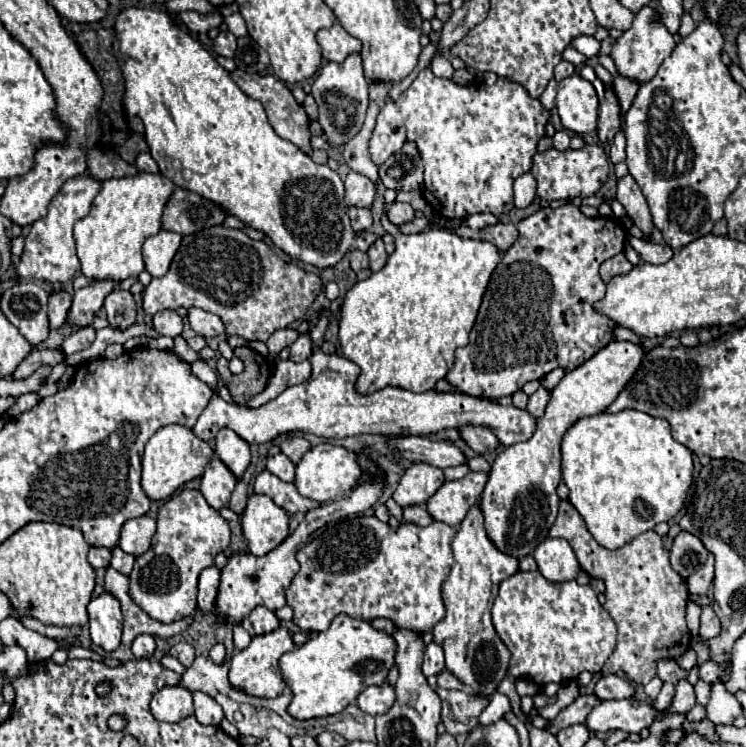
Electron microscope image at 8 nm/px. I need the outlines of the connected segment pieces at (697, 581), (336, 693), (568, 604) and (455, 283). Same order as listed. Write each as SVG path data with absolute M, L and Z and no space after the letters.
M710 553L708 555L708 561L704 563L704 567L700 569L698 575L690 575L686 579L686 587L688 587L688 593L690 595L706 595L710 585L712 585L712 579L714 579L714 555Z
M338 615L326 631L280 657L282 679L292 689L288 713L306 721L344 711L368 685L384 683L394 665L394 651L396 643L384 631L376 631L368 621Z
M516 571L500 585L492 607L494 627L512 653L512 679L528 677L538 685L566 683L582 671L600 673L616 645L616 625L598 603L590 585L552 583L540 571Z
M386 209L382 215L382 227L394 237L396 249L378 273L372 273L366 281L358 281L346 293L340 307L340 349L344 357L356 363L362 371L356 381L356 391L362 395L374 393L388 385L414 393L428 391L454 367L454 351L466 345L482 295L500 261L500 255L492 243L460 239L456 233L438 227L428 227L418 235L404 235L388 221Z

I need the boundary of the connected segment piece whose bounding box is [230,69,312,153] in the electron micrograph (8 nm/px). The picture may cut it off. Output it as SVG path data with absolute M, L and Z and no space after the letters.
M234 69L230 75L232 75L234 83L236 83L248 97L252 97L252 99L256 99L256 101L260 101L260 103L264 105L264 109L266 109L266 113L268 113L268 121L270 121L272 129L274 129L280 137L292 141L292 143L294 143L298 149L302 149L304 153L312 153L312 147L310 147L310 131L308 131L308 115L306 115L306 111L302 109L302 105L296 103L294 95L290 93L290 89L288 89L280 79L276 79L274 75L246 73L246 71L240 71L240 69Z

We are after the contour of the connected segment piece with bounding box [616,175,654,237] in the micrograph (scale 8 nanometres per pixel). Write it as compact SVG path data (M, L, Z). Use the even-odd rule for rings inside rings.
M624 175L618 179L616 199L624 205L626 213L632 217L634 225L640 227L640 231L644 231L644 237L646 237L654 225L652 225L652 215L650 215L648 203L646 203L642 191L638 189L638 183L634 181L634 177Z

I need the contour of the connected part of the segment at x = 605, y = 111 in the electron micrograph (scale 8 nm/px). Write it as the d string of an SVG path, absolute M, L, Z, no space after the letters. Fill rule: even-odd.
M606 85L606 95L600 101L600 113L598 113L598 137L602 143L612 143L614 135L622 127L622 115L620 105L614 89Z

